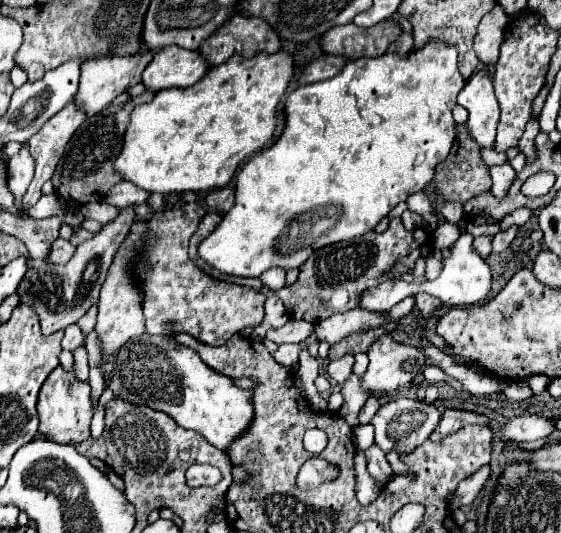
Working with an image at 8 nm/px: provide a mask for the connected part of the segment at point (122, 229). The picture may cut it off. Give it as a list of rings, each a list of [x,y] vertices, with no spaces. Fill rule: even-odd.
[[[134,207],[120,209],[120,215],[102,227],[100,233],[92,237],[92,241],[80,243],[72,255],[72,259],[64,265],[50,265],[44,261],[34,261],[34,267],[26,271],[24,279],[20,281],[16,295],[20,297],[20,303],[30,305],[36,315],[40,317],[40,327],[44,335],[52,335],[60,329],[66,329],[74,323],[78,323],[80,317],[88,313],[88,309],[96,303],[100,287],[106,279],[106,273],[112,265],[112,259],[130,233],[134,219]],[[62,283],[64,283],[64,293],[62,293]]]

